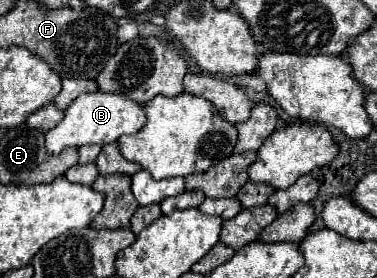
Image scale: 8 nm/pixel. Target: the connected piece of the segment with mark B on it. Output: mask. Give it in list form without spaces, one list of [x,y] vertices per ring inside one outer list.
[[[84,93],[80,95],[66,111],[62,123],[58,123],[52,131],[46,133],[46,149],[50,155],[58,155],[66,147],[82,147],[90,143],[106,145],[122,135],[138,133],[146,123],[144,107],[120,93]]]

